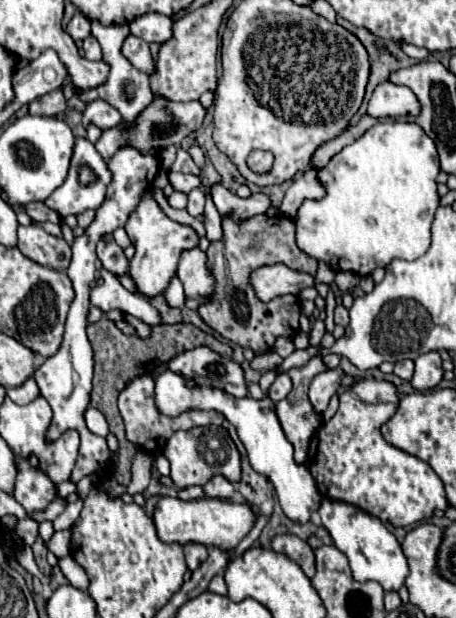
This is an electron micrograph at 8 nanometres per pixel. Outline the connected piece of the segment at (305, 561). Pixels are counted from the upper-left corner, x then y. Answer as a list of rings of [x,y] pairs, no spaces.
[[[283,534],[283,536],[273,538],[271,548],[275,552],[281,552],[281,554],[289,556],[291,560],[295,560],[309,578],[315,576],[315,554],[305,540],[291,536],[291,534]]]

